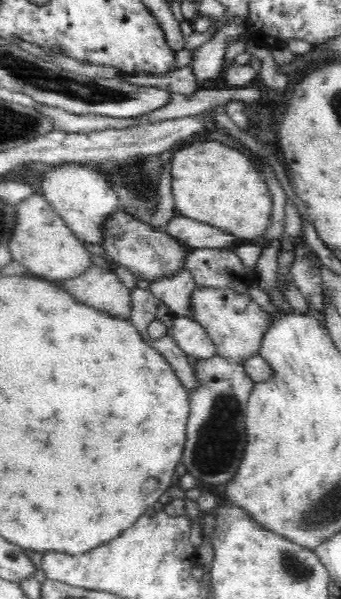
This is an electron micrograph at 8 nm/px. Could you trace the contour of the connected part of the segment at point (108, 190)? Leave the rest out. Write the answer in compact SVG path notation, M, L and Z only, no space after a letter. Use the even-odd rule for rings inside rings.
M80 163L79 166L59 164L55 166L55 170L45 172L41 180L42 195L79 240L99 246L103 240L103 220L109 214L115 214L119 200L117 193L113 191L113 187L109 186L103 173L97 170L93 172L93 169L89 167L81 168L81 165L83 163Z

